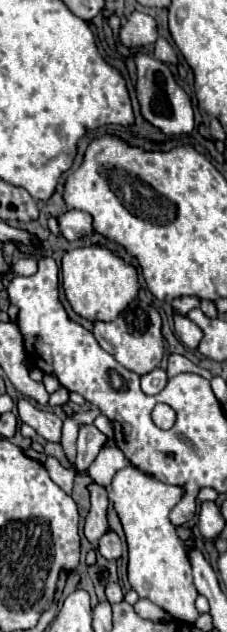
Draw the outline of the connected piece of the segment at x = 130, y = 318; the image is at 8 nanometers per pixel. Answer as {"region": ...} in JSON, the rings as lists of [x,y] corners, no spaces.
{"region":[[[134,299],[114,321],[108,321],[108,323],[96,321],[92,327],[92,333],[100,343],[100,347],[108,351],[118,363],[122,363],[126,369],[138,375],[146,375],[160,365],[160,359],[164,355],[164,337],[160,333],[160,327],[162,327],[160,313],[152,305],[146,303],[144,307],[142,301]]]}

